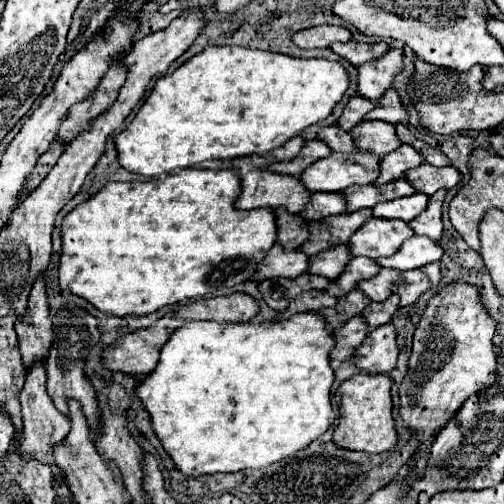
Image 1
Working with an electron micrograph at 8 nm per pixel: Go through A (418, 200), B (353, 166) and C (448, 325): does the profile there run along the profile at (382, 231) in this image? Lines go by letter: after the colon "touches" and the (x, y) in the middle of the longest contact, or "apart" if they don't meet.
A: touches (391, 219)
B: apart
C: apart

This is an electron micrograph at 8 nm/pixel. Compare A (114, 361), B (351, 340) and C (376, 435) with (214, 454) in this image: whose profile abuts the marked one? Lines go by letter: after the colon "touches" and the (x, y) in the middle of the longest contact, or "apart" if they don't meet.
A: touches (161, 348)
B: touches (334, 345)
C: touches (336, 414)

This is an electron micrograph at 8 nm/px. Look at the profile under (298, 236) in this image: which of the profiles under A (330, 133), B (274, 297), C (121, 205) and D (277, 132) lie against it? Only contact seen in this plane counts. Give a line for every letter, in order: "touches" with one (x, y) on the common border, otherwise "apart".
A: apart
B: apart
C: touches (276, 224)
D: apart

